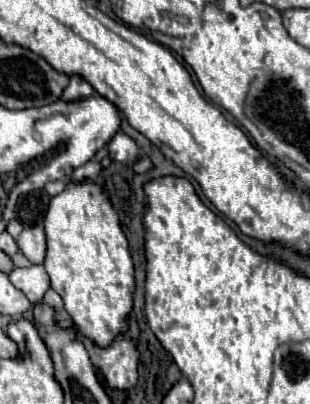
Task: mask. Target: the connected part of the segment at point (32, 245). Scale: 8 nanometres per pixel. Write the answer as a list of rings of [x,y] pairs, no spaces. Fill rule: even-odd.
[[[26,227],[16,239],[20,251],[32,261],[42,263],[46,257],[46,237],[42,227]]]

